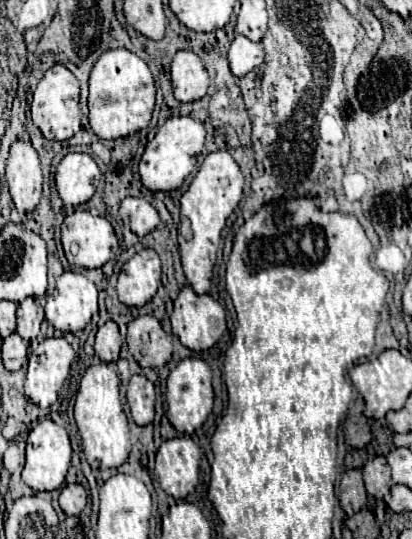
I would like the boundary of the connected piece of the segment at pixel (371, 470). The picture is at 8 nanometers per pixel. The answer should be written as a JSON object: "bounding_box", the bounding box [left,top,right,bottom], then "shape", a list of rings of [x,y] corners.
{"bounding_box":[363,457,391,499],"shape":[[[375,457],[363,467],[363,481],[369,495],[383,499],[391,489],[391,469],[385,457]]]}

